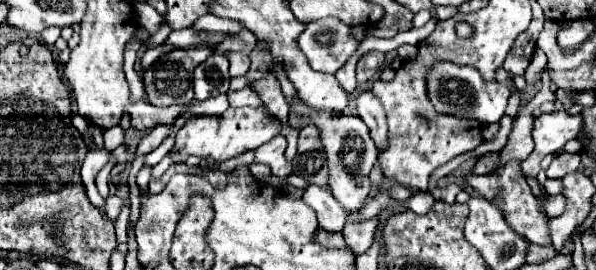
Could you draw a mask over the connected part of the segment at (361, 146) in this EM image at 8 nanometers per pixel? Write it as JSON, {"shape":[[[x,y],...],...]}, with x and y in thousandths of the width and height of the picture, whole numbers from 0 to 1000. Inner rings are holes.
{"shape":[[[502,356],[488,370],[488,415],[485,415],[485,467],[495,481],[505,481],[505,467],[532,467],[535,511],[542,519],[549,585],[552,585],[552,696],[565,748],[582,778],[582,785],[599,785],[609,770],[609,741],[616,733],[622,704],[619,674],[619,637],[626,622],[626,600],[633,593],[633,541],[619,511],[616,459],[599,437],[599,430],[582,430],[582,422],[562,422],[552,407],[522,407]]]}

